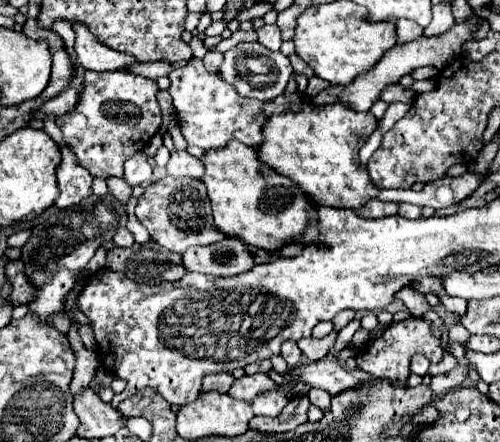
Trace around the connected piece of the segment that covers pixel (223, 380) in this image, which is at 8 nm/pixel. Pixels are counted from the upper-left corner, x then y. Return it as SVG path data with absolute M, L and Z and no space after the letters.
M215 373L215 375L205 375L203 383L201 383L201 391L219 391L219 393L227 393L231 383L233 383L233 375L229 373Z

